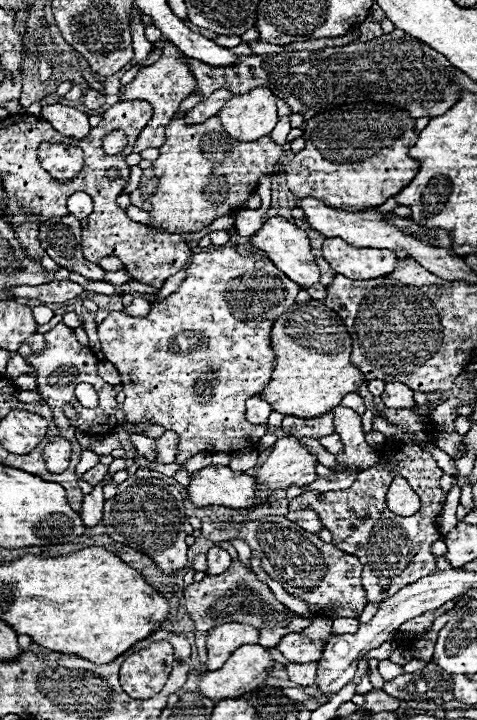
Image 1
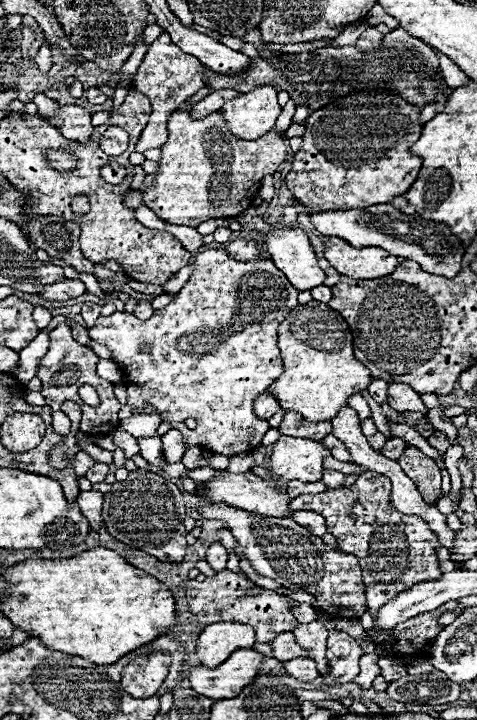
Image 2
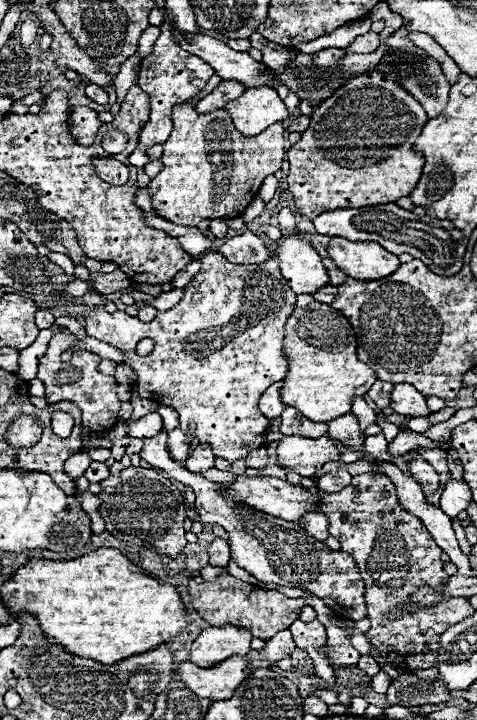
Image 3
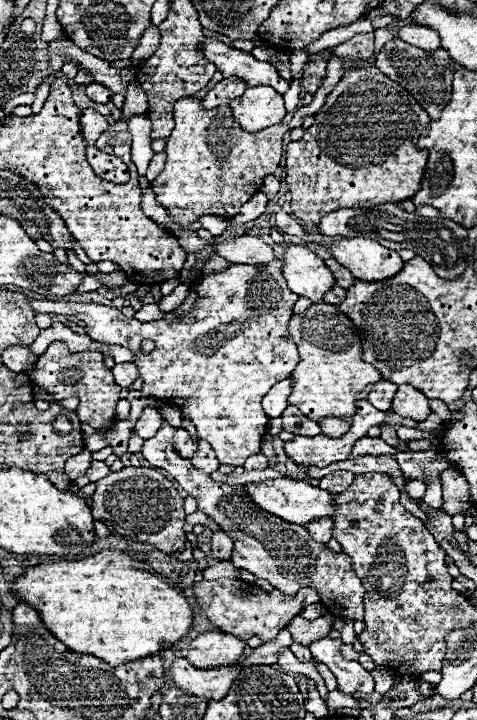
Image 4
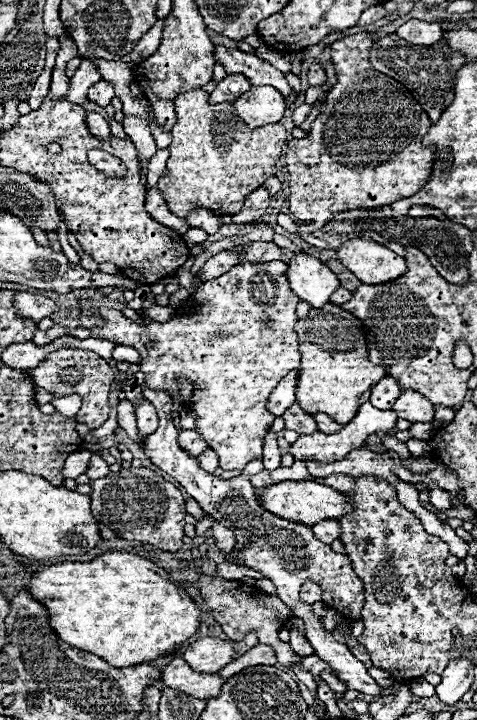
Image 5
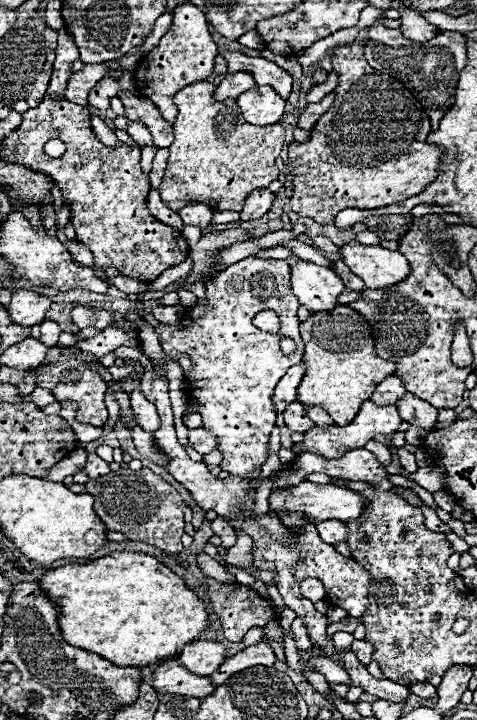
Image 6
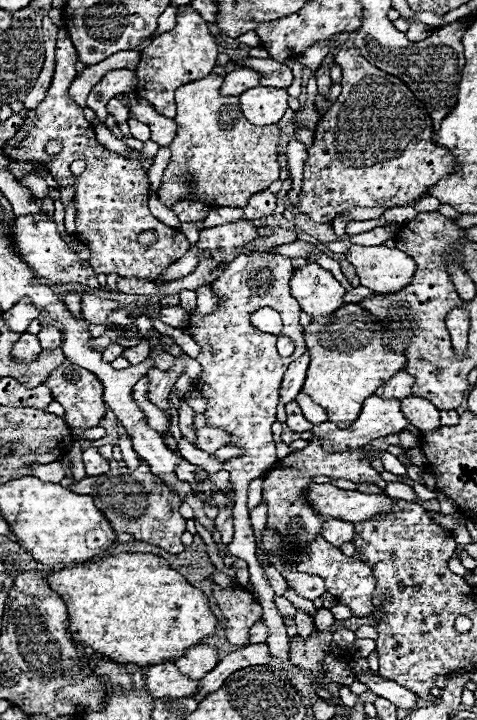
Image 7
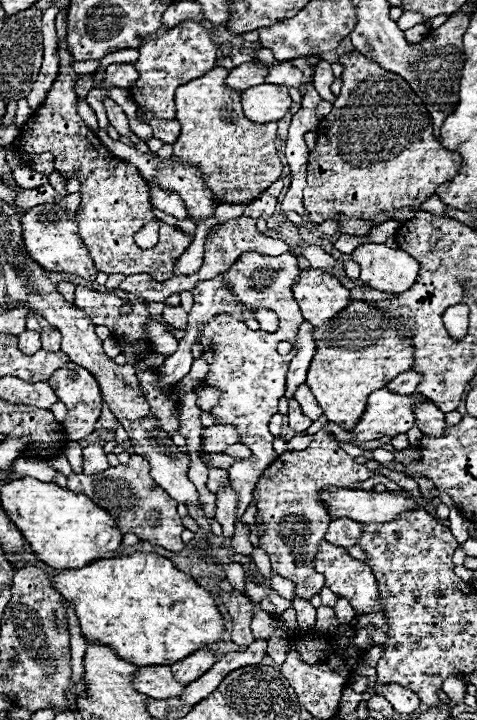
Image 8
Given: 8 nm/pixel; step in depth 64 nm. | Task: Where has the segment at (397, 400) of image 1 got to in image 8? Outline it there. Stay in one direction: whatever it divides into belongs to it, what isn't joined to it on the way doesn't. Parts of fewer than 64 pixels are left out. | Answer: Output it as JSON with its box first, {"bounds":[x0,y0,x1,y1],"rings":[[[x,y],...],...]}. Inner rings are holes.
{"bounds":[416,402,446,434],"rings":[[[420,402],[420,406],[416,406],[416,426],[424,432],[424,434],[444,434],[446,432],[446,420],[444,420],[444,412],[438,410],[438,406],[434,402]]]}

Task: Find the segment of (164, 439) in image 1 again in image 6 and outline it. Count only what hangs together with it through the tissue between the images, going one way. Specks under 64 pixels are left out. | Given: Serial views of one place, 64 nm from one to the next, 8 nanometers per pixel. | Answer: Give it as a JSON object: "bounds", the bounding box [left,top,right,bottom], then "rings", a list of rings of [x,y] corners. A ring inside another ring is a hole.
{"bounds":[188,428,218,454],"rings":[[[204,428],[188,430],[188,440],[190,440],[190,446],[200,454],[210,454],[218,446],[218,438]]]}

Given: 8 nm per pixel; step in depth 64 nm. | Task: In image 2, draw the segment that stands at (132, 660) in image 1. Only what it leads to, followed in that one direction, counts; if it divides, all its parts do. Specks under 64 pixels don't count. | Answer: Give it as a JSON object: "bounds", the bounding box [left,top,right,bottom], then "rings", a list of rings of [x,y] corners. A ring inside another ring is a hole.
{"bounds":[120,651,168,698],"rings":[[[156,651],[146,656],[139,656],[125,666],[120,682],[124,686],[124,690],[128,690],[128,694],[132,694],[134,698],[150,698],[162,686],[166,672],[168,672],[168,656],[166,656],[166,652]]]}

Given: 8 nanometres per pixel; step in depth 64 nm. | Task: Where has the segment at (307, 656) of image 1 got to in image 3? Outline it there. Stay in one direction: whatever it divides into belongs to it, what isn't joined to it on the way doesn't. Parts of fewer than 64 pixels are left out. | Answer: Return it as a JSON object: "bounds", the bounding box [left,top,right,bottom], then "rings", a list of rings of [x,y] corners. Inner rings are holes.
{"bounds":[258,629,294,662],"rings":[[[286,629],[276,634],[274,638],[266,640],[266,646],[258,650],[258,658],[268,662],[278,662],[280,658],[292,654],[292,650],[294,650],[294,640],[290,630]]]}

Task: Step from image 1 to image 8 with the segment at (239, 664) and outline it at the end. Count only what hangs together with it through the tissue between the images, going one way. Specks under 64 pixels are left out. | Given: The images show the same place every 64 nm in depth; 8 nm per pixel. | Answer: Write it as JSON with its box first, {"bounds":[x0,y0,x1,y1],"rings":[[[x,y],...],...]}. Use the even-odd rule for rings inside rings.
{"bounds":[132,666,184,698],"rings":[[[152,666],[152,668],[138,668],[132,678],[134,690],[146,694],[148,698],[176,698],[184,692],[184,684],[172,678],[170,666]]]}

